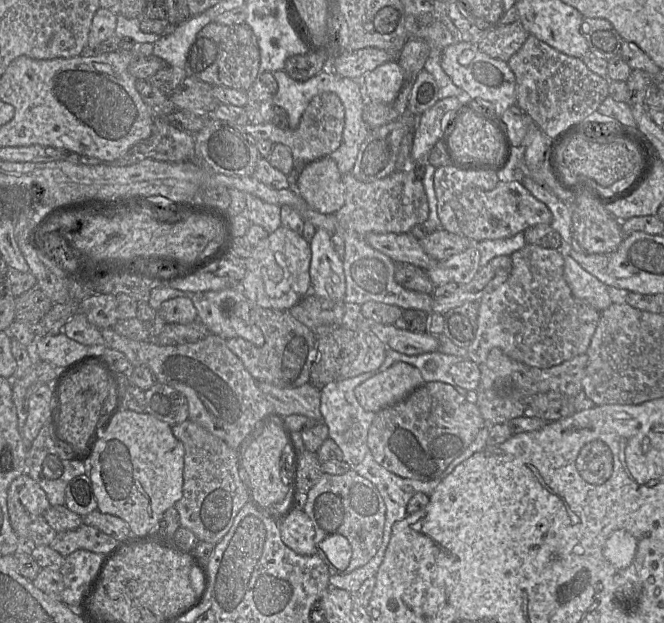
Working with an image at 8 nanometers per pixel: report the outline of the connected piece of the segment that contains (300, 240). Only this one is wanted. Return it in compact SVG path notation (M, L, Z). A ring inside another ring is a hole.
M281 225L261 240L245 259L246 272L238 287L251 305L288 311L311 290L310 262L310 243L302 235Z

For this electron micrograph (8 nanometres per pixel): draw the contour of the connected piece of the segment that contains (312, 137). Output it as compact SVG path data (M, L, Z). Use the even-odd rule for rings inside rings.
M332 92L316 95L305 109L298 127L294 130L283 129L274 123L250 124L244 126L245 132L253 140L270 140L274 144L287 145L296 162L310 163L329 156L337 150L342 141L345 123L345 110L340 98Z

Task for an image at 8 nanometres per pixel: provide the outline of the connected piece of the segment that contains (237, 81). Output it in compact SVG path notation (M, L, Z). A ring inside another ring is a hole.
M207 24L196 36L187 56L186 77L199 79L211 86L226 86L247 91L259 77L260 50L252 29L246 24Z

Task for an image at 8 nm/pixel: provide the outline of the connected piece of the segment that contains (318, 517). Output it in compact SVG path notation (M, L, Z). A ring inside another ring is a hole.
M349 469L343 475L323 473L317 483L308 491L304 511L310 518L315 531L314 543L317 546L318 555L318 545L324 539L328 540L328 538L334 538L340 534L349 541L352 549L350 563L344 572L338 574L348 574L366 565L375 556L382 543L386 514L386 506L383 498L372 482L360 476L352 469Z

